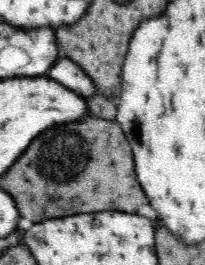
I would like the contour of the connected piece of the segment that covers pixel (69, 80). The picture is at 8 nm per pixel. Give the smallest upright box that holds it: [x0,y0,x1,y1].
[48,58,100,96]

